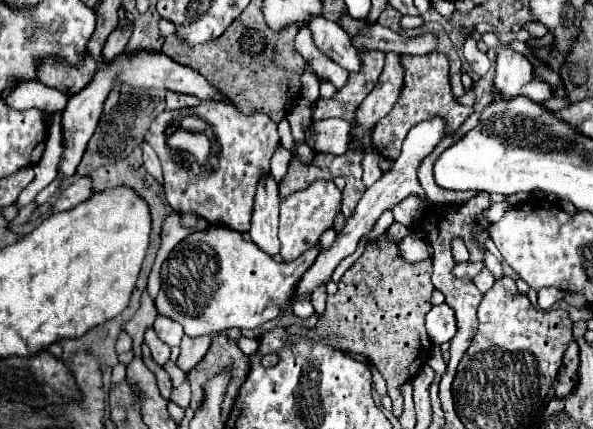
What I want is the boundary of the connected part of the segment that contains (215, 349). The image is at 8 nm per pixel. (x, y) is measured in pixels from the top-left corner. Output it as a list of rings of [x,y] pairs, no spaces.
[[[213,336],[213,344],[211,344],[207,356],[197,364],[197,368],[193,368],[189,372],[189,384],[193,390],[193,398],[191,398],[193,412],[197,412],[197,408],[201,408],[201,404],[203,404],[205,380],[209,376],[217,376],[217,372],[221,372],[221,368],[225,368],[225,364],[245,368],[245,376],[249,372],[249,358],[237,348],[237,342],[229,340],[225,336]]]

